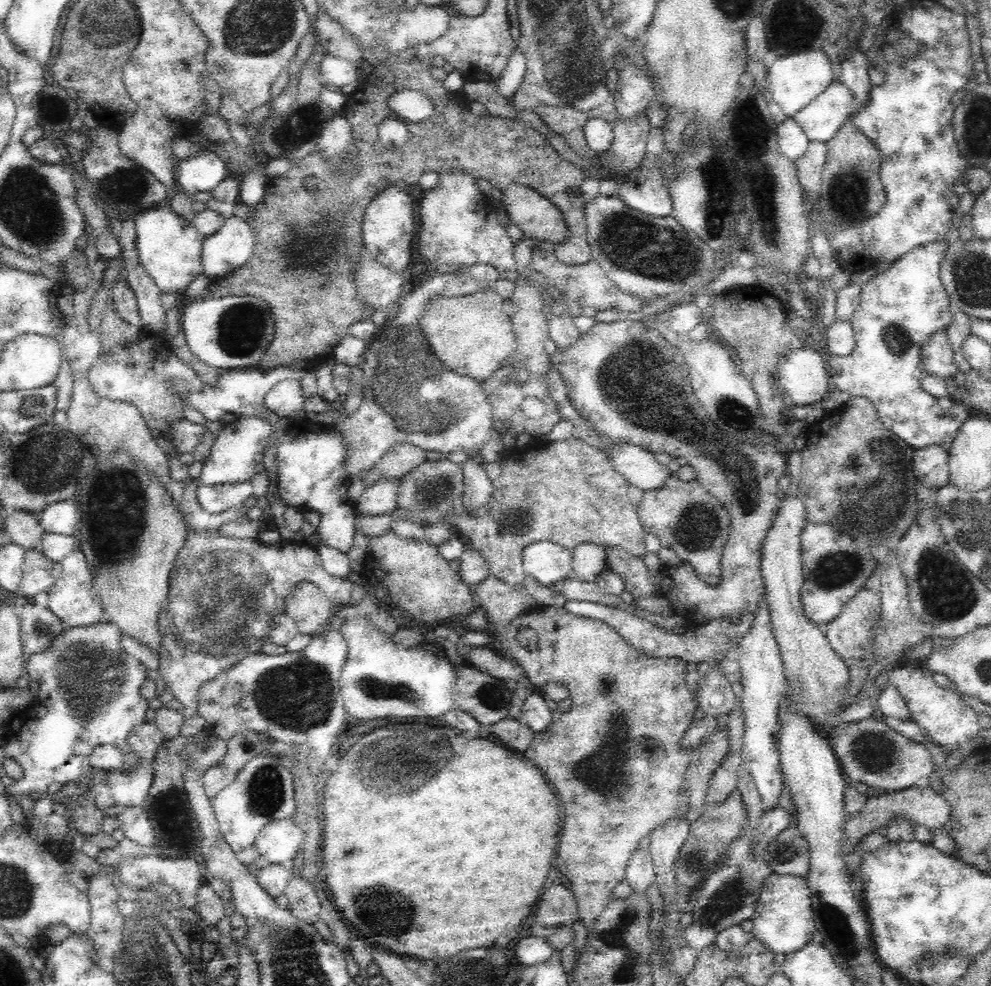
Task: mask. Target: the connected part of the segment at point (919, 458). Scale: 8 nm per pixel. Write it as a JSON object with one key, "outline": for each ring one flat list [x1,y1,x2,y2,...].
{"outline":[[940,445,915,449,912,466,917,480,930,488,939,489,950,482,949,451]]}

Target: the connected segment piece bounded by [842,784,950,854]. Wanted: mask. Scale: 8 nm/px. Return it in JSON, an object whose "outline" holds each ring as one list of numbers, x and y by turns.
{"outline":[[917,785,912,788,902,790,900,792,892,792,892,794,878,794,874,796,868,795,868,800,863,805,860,811,850,814,847,818,844,827,844,844,842,844,845,854,853,852,857,846,858,840,864,838,867,834,877,831,878,828,882,828,888,820,896,818,896,816,903,816,909,818,914,822,920,823,922,826,926,825,931,832,943,827,945,822,948,822,950,818,950,805,946,803,946,800,931,789,931,786,924,788,923,785]]}

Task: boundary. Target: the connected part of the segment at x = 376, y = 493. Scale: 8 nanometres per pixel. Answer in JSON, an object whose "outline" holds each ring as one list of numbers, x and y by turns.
{"outline":[[384,479,367,486,354,505,356,512,362,515,382,516,394,512,397,498,396,483]]}

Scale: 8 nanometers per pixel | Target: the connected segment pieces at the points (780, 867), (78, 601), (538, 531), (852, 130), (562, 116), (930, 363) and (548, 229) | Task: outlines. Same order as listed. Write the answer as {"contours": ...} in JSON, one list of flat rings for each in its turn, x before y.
{"contours":[[[796,825,785,828,767,847,763,856,774,873,804,877,809,871,810,849]],[[73,550,61,560,60,564,62,567,61,575,47,592,49,596,47,607,62,620,65,628,90,626,90,624,96,624,96,622,106,619,84,554,80,550]],[[574,436,572,438,568,438,568,440,549,440,549,442,542,442,542,444,534,441,533,443,522,447,518,447,517,445,514,447,505,447,505,453,501,455,499,463,501,473,499,477,492,482,493,490,490,498,488,498,487,504,485,505,489,508,487,513,485,513,486,516,471,518,468,513,460,512,457,514,458,518,456,518,456,522,454,522,454,531,465,539,467,547,479,550,480,554,484,556,486,563,488,563,490,575,494,575,496,578,502,580,502,582,506,582,512,586,521,586,527,575,523,569,523,562,521,559,523,550,528,547,529,544,537,543,543,540,556,543,570,550,582,543,597,544,603,546,604,548,620,547,626,550,628,554,638,556,638,558,643,558,644,554,648,552,648,548,644,543,645,531,643,530,643,525,640,523,639,516,637,515,637,507,632,505,632,503,630,503,630,499,628,499,628,487,630,484,628,484,626,479,618,471,616,471,616,469,614,469,612,463,610,463,610,459,608,459,608,455,606,455,606,453,604,453,601,449,596,448,595,446,592,446]],[[851,113,836,134,826,142,826,162,821,174,818,202,824,224,846,228,866,220,885,205,889,188,883,184,879,175,881,162,878,147,856,126]],[[538,104,534,108,534,113,538,113,546,127,550,128,554,135,560,135,564,142,566,142,566,134,570,134,576,129,582,129,589,119,586,113,566,104,552,106]],[[945,329,930,334,920,350,920,366,924,374,940,378,954,377,959,372]],[[517,182,508,184,502,190,502,194,501,202,509,219,522,229,525,237,536,241,552,242,554,245,567,240,569,230,566,221,564,221,564,215,562,215,562,211,558,210,558,207,554,206,554,203,550,202,550,199,547,199,532,187]]]}

